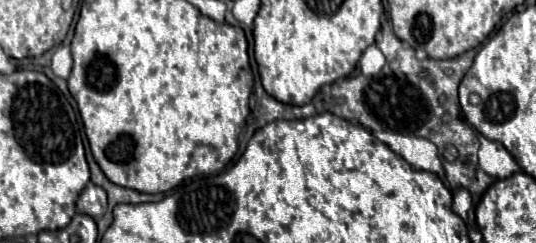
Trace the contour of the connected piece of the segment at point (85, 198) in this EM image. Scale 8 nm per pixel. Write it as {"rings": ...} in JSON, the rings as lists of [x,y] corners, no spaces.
{"rings":[[[89,183],[77,199],[77,209],[91,217],[103,215],[107,211],[107,193],[101,187]]]}

